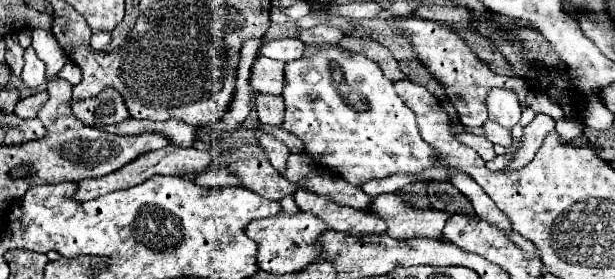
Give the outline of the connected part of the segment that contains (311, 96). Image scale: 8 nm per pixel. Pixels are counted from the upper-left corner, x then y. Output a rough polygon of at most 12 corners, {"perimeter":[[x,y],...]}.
{"perimeter":[[306,47],[286,65],[282,129],[362,187],[442,169],[526,259],[468,173],[420,137],[412,109],[362,53]]}

